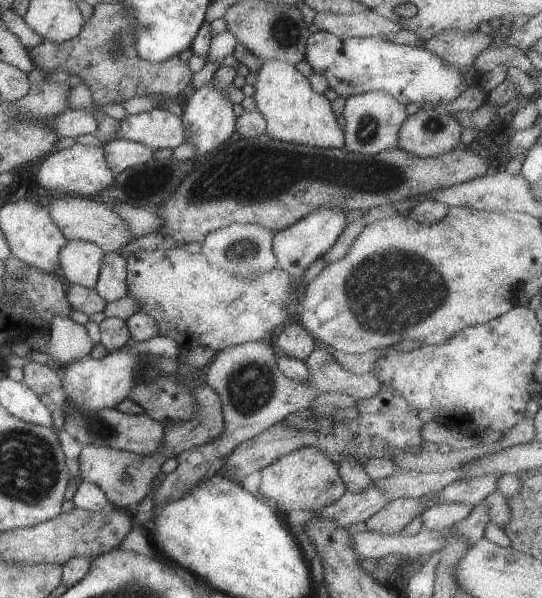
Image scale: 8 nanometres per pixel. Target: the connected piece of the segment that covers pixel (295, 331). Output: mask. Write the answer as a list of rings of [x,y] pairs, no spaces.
[[[294,320],[285,323],[284,327],[281,334],[275,338],[274,345],[287,357],[304,362],[318,343]]]

